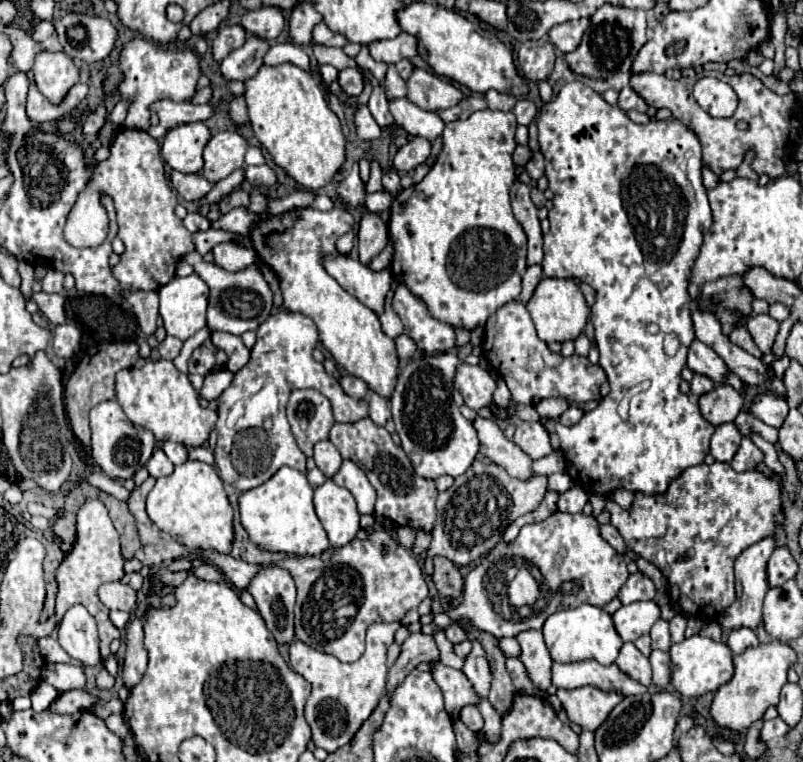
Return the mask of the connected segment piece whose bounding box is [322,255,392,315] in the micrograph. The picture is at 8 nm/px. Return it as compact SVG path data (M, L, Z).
M326 255L322 257L322 265L352 297L370 307L374 313L382 313L384 297L392 279L388 271L370 271L350 255Z

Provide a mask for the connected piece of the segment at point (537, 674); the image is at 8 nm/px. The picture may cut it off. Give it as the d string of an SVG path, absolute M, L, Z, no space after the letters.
M524 631L516 639L518 639L520 647L522 647L522 653L520 653L518 659L526 667L526 673L530 677L530 681L538 689L546 691L552 685L552 677L550 677L552 657L550 657L550 653L546 649L542 631Z

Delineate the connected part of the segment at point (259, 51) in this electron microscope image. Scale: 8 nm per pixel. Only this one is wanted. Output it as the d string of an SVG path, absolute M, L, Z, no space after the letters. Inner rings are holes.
M248 37L242 47L228 53L228 57L220 63L222 75L228 81L232 81L232 79L244 81L244 79L254 77L258 73L258 69L262 67L262 57L266 55L268 49L270 49L270 43L266 39Z

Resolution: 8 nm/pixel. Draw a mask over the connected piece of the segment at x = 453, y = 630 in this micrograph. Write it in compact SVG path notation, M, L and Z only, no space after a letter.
M450 625L450 627L446 629L446 639L448 639L452 645L458 645L458 643L462 643L462 641L468 639L468 637L466 637L466 631L464 631L462 627Z

